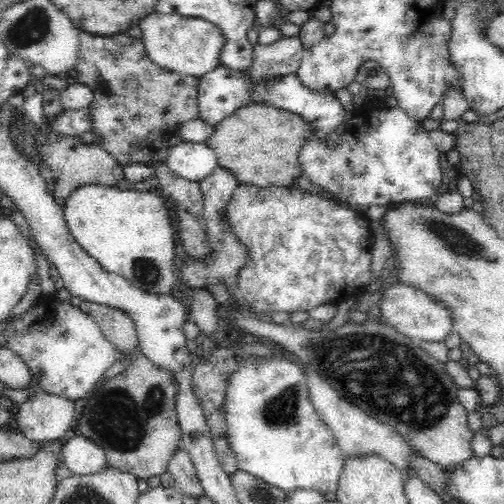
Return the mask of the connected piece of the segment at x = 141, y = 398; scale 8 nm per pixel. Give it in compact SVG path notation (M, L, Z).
M137 353L124 371L105 381L92 394L92 398L86 402L82 418L78 420L78 430L93 444L98 444L110 464L135 473L136 480L160 476L167 471L168 461L174 452L181 448L179 417L176 416L177 399L178 384L171 369L164 369L142 353Z

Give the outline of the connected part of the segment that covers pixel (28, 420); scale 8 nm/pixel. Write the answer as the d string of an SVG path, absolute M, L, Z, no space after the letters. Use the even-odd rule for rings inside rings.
M38 390L26 402L19 406L14 418L15 428L22 431L31 442L44 444L52 440L64 439L66 430L70 428L70 422L74 422L74 404L64 396L47 393Z

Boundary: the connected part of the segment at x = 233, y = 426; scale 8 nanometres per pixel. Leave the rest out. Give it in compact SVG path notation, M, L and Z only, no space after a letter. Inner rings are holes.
M274 354L264 360L244 360L228 378L224 408L227 426L224 436L236 457L238 469L252 473L286 492L296 489L314 489L323 495L337 492L337 480L346 456L339 448L332 431L322 422L312 406L305 370L298 363Z

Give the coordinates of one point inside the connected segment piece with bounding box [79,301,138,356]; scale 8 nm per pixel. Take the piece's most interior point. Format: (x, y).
(119, 328)

